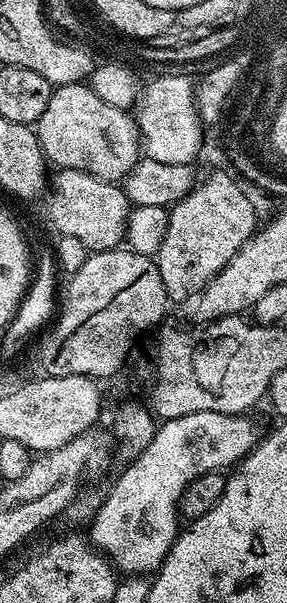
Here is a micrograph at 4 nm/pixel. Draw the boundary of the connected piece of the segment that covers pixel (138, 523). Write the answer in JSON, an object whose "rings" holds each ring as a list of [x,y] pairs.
{"rings":[[[197,411],[193,415],[181,415],[181,419],[169,419],[163,421],[162,424],[156,428],[155,438],[149,443],[149,447],[145,447],[141,452],[134,457],[130,462],[131,465],[115,482],[111,485],[111,490],[105,493],[101,507],[95,513],[95,516],[91,518],[89,522],[89,540],[112,565],[116,570],[123,575],[147,575],[152,571],[158,570],[159,566],[163,564],[163,561],[167,558],[168,551],[171,550],[171,545],[175,541],[176,537],[181,532],[181,518],[179,515],[179,500],[181,495],[185,491],[185,487],[189,487],[189,483],[193,483],[193,479],[197,479],[201,475],[206,473],[213,473],[216,471],[227,471],[232,467],[239,464],[261,440],[261,432],[259,433],[259,425],[251,418],[251,415],[244,415],[241,413],[222,413],[221,411]]]}

